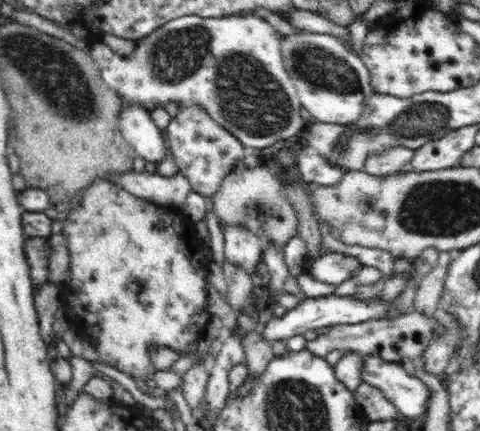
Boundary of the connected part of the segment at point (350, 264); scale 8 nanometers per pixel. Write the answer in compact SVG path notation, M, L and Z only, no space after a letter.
M332 252L310 259L306 271L318 281L336 286L352 278L362 267L363 263L355 257Z

